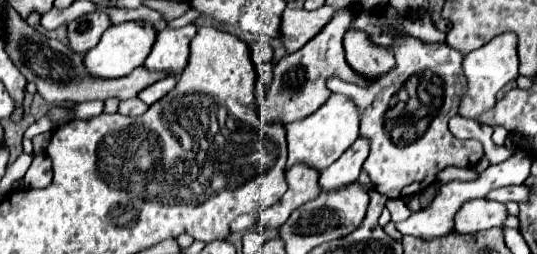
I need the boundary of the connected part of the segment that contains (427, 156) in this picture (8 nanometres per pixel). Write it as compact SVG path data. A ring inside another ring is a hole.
M401 37L395 43L395 59L397 69L371 87L359 87L339 77L327 79L327 87L333 93L343 93L359 103L359 135L371 141L371 151L363 169L373 189L387 199L417 195L433 185L445 167L468 168L481 160L479 141L455 139L447 129L447 121L457 115L465 87L461 73L463 57L445 43L425 43L415 37Z

